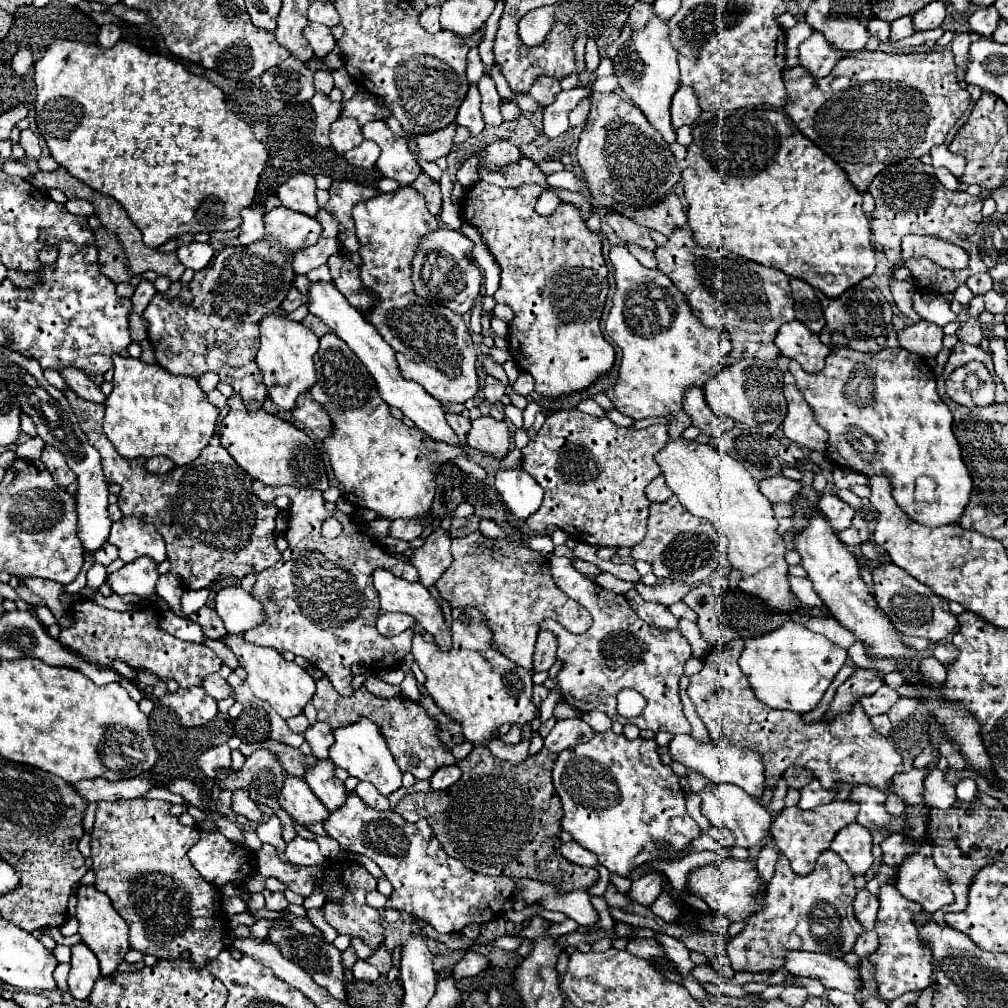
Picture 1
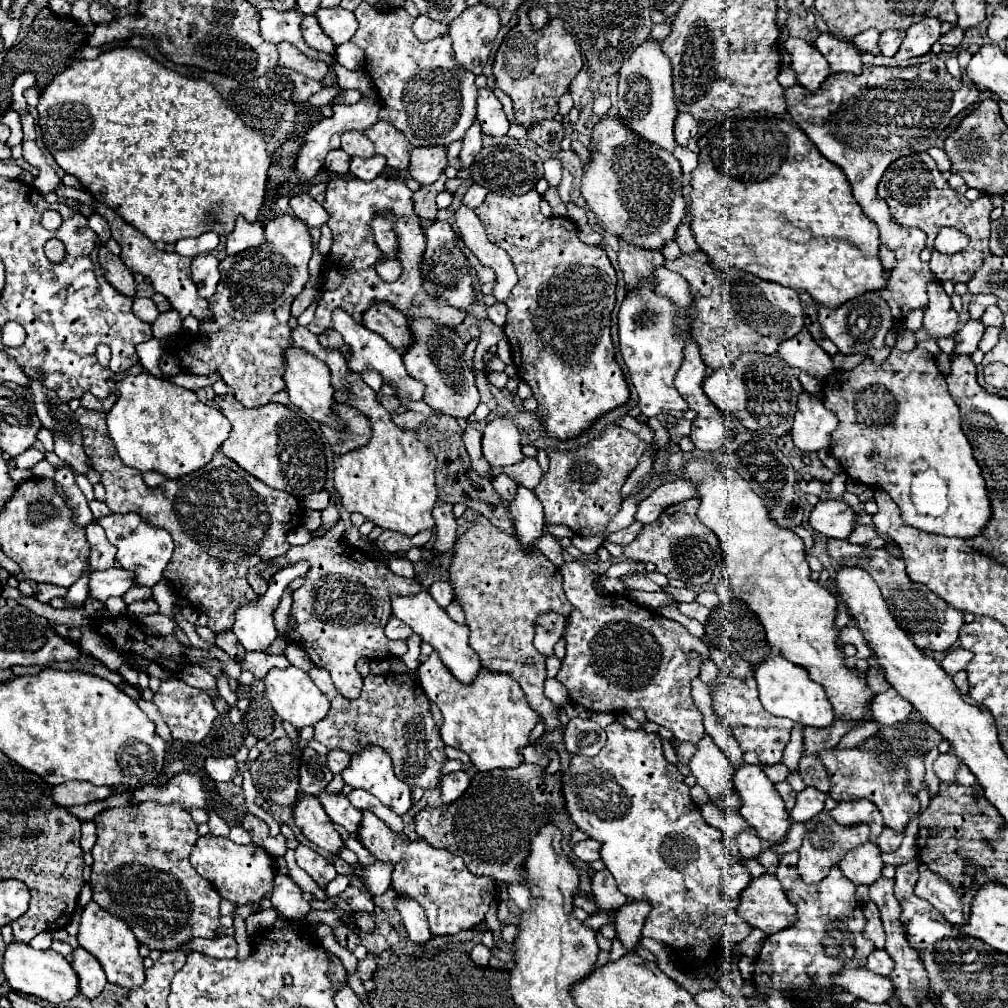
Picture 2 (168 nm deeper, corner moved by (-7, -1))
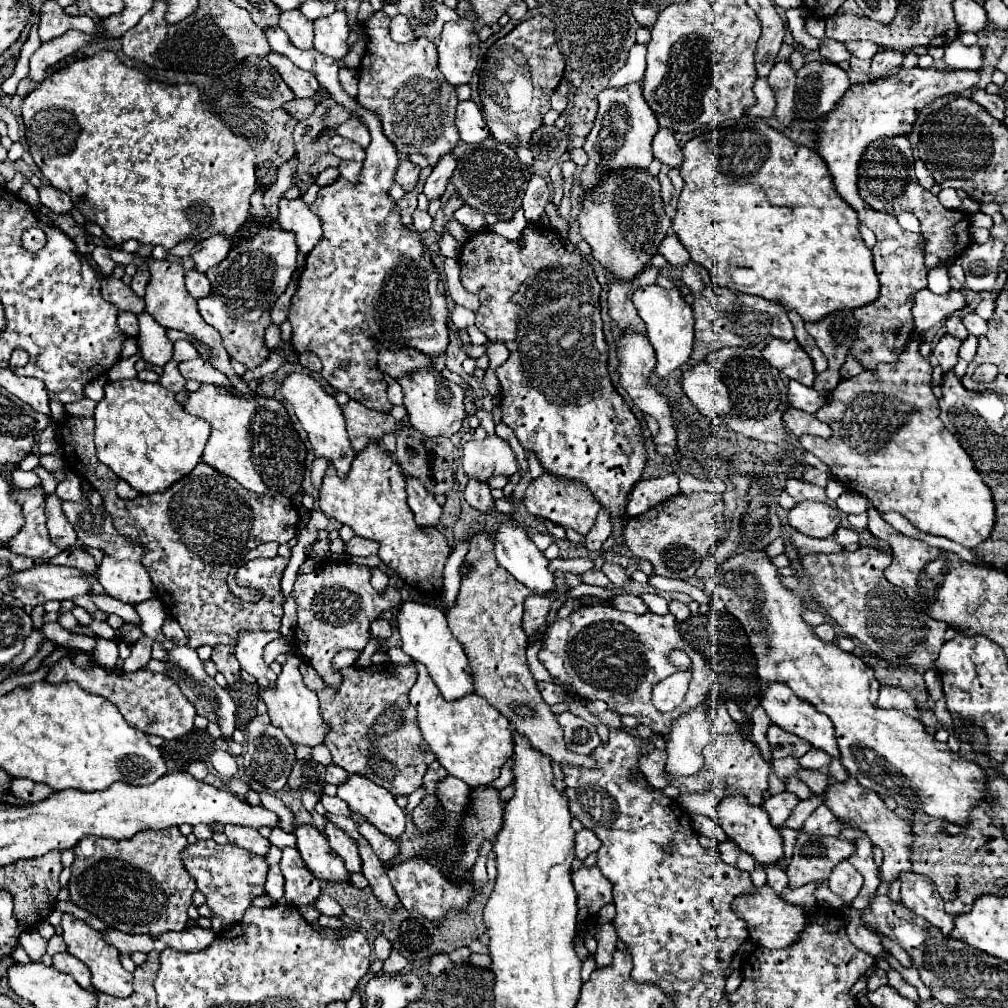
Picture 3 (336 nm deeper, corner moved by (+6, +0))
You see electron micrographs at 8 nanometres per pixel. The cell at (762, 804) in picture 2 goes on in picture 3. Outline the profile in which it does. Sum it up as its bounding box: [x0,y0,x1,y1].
[719,792,783,864]

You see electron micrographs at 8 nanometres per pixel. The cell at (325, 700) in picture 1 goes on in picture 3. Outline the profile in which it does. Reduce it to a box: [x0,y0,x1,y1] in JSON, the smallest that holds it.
[299,664,433,796]

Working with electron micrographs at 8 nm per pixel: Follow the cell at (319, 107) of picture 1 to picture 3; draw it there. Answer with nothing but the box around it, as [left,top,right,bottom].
[317,168,339,186]

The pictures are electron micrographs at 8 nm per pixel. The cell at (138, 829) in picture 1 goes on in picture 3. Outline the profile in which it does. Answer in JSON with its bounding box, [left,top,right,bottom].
[71,826,197,936]

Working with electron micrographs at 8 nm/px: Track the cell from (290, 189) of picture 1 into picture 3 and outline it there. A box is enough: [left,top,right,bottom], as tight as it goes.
[277,200,323,254]

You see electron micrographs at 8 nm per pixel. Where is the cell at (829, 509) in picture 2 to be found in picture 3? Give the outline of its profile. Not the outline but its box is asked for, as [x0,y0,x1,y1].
[789,502,839,538]

